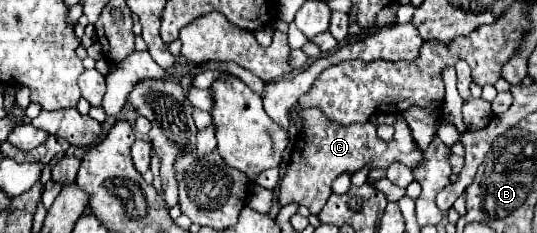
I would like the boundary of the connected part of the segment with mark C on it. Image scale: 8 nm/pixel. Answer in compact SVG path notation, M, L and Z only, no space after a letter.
M305 109L301 111L301 117L305 123L295 139L287 173L279 185L279 207L285 207L289 203L305 205L313 215L317 215L331 195L331 183L345 171L355 173L365 165L389 167L393 161L401 161L409 169L415 169L423 163L423 151L417 147L417 143L413 143L413 135L409 135L409 125L405 123L403 113L395 117L395 135L391 143L381 141L371 123L353 123L349 127L333 125L319 109Z

